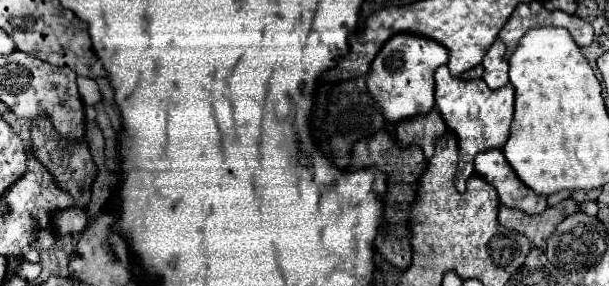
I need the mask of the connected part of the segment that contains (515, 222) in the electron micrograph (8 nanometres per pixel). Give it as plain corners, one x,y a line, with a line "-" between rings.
565,198
557,206
547,208
545,212
535,214
535,216
519,214
517,210
509,206
499,206
499,224
525,234
535,248
545,250
547,238
553,234
555,226
561,220
565,220
569,214
579,214
579,212
581,212
581,204
573,198

